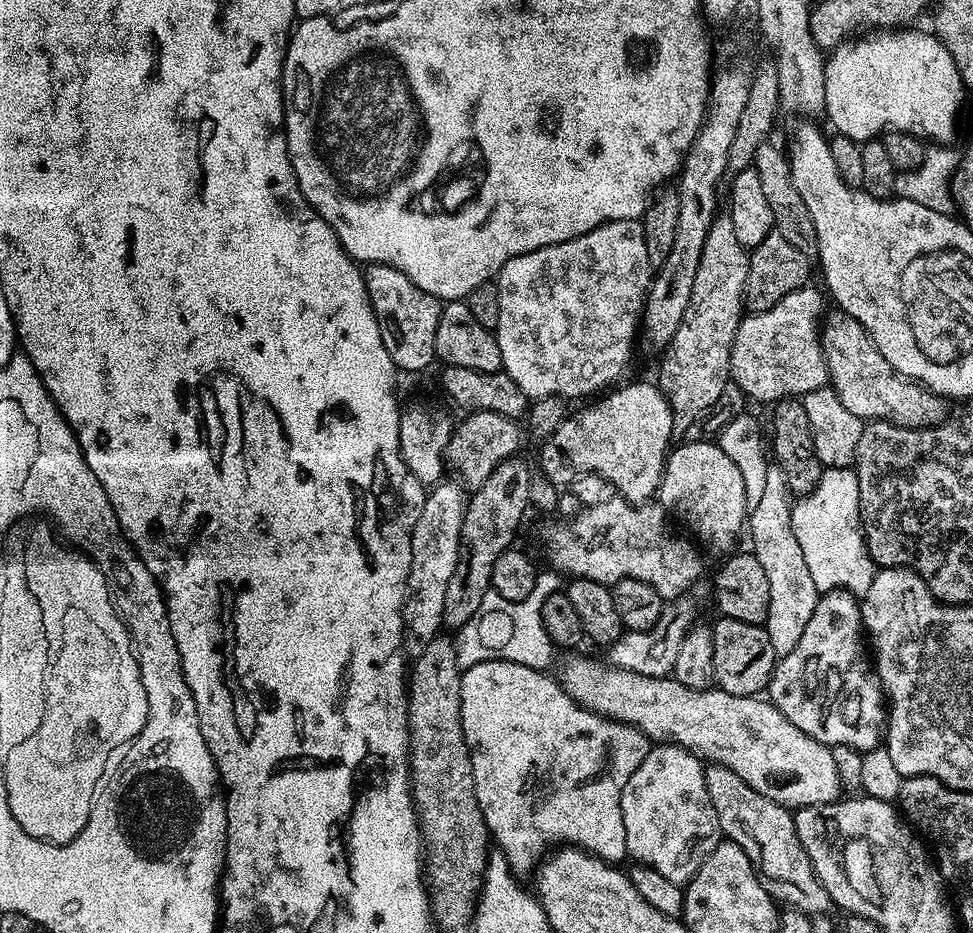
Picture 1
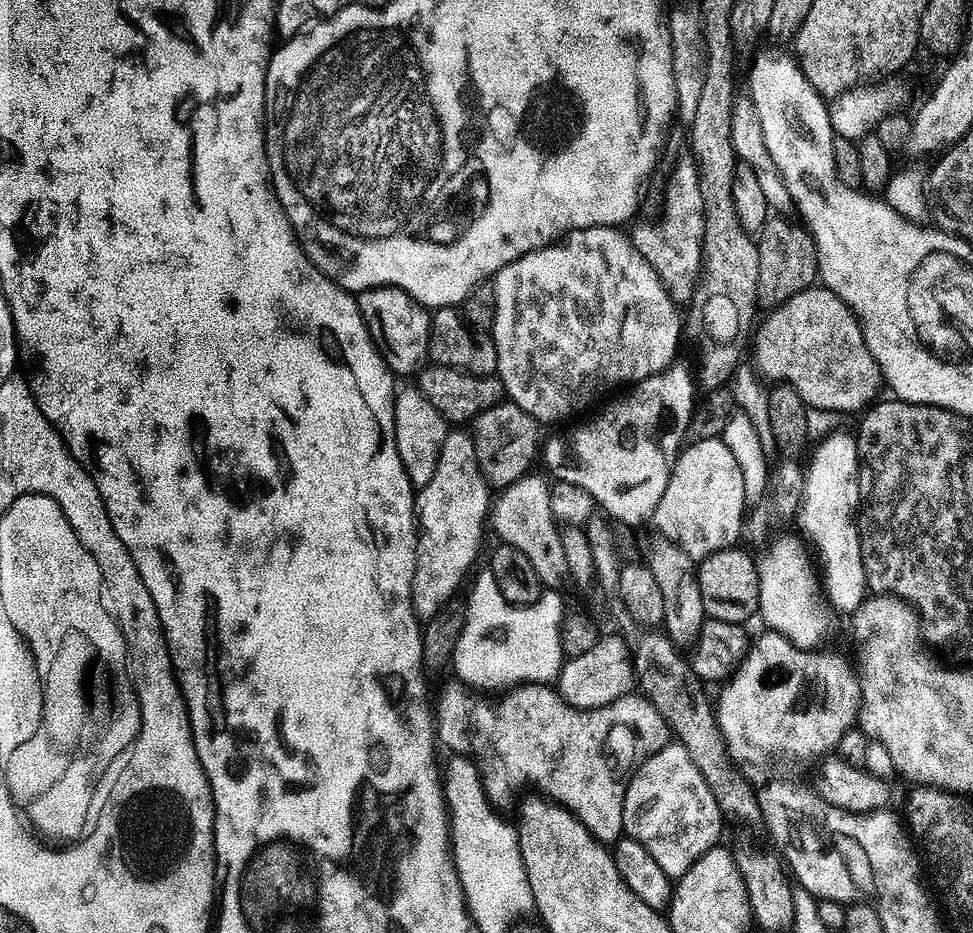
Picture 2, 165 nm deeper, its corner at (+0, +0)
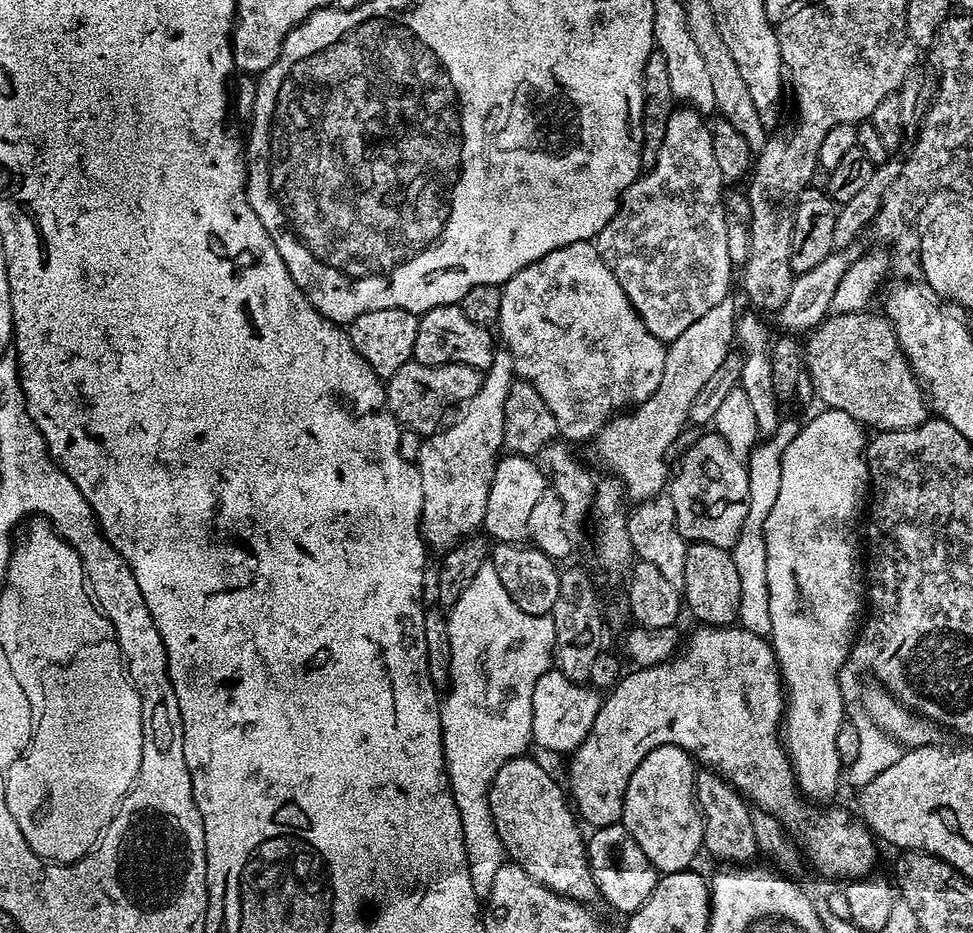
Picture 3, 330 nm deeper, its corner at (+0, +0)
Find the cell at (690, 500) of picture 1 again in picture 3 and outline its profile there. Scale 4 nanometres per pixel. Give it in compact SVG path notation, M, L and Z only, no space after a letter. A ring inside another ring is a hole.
M717 434L704 436L684 456L680 469L675 469L670 480L670 495L674 502L674 514L678 530L685 541L697 544L709 544L719 548L731 549L740 536L748 508L747 467L730 452L723 437Z

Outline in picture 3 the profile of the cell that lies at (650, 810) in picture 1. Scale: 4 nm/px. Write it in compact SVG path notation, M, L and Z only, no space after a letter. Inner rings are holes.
M673 744L650 750L634 770L626 786L624 828L630 830L634 842L642 846L642 854L650 858L657 873L686 872L693 867L696 855L704 847L704 817L696 803L695 778L698 768L686 750Z

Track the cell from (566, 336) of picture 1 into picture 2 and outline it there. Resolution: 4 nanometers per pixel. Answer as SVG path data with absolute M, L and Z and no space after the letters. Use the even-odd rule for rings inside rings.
M616 226L611 228L577 228L576 231L567 233L563 238L547 244L546 247L536 248L522 258L510 262L494 277L496 317L492 323L490 335L498 354L498 362L496 363L498 379L504 385L507 399L522 410L526 410L526 414L539 420L541 425L548 426L555 420L576 416L579 412L586 411L599 396L614 391L619 384L633 386L641 380L663 372L677 359L676 347L680 344L680 316L676 313L678 306L668 297L668 291L665 290L664 283L658 278L656 271L634 250L631 239L625 233L623 236L620 232L623 231Z

